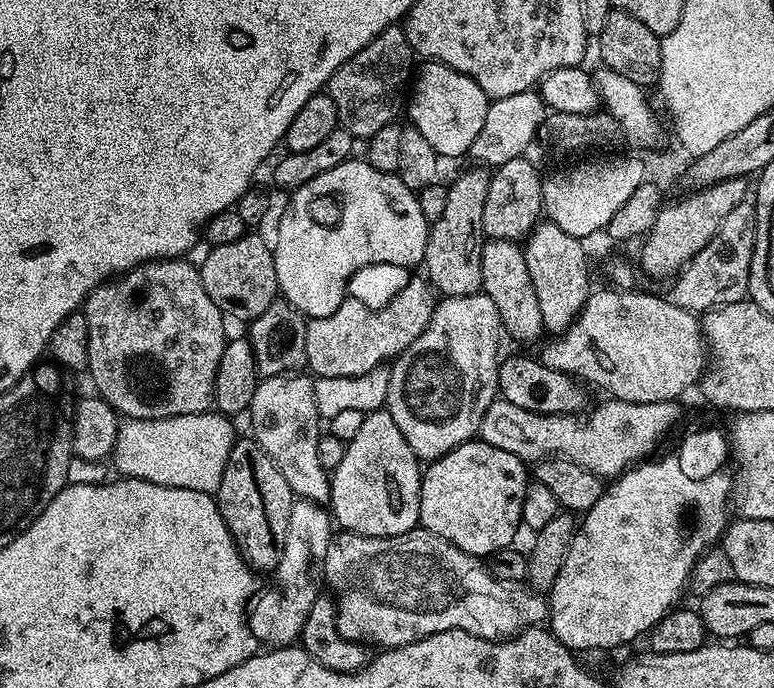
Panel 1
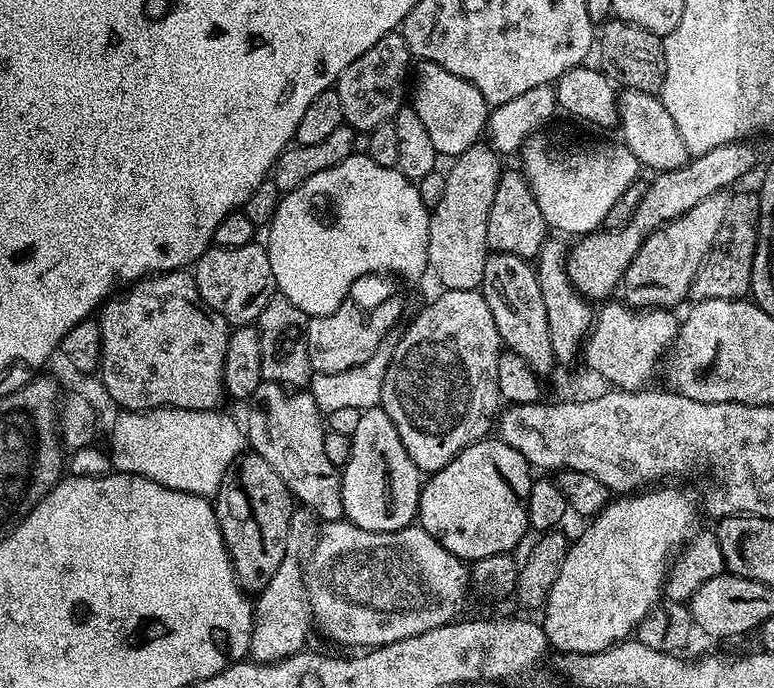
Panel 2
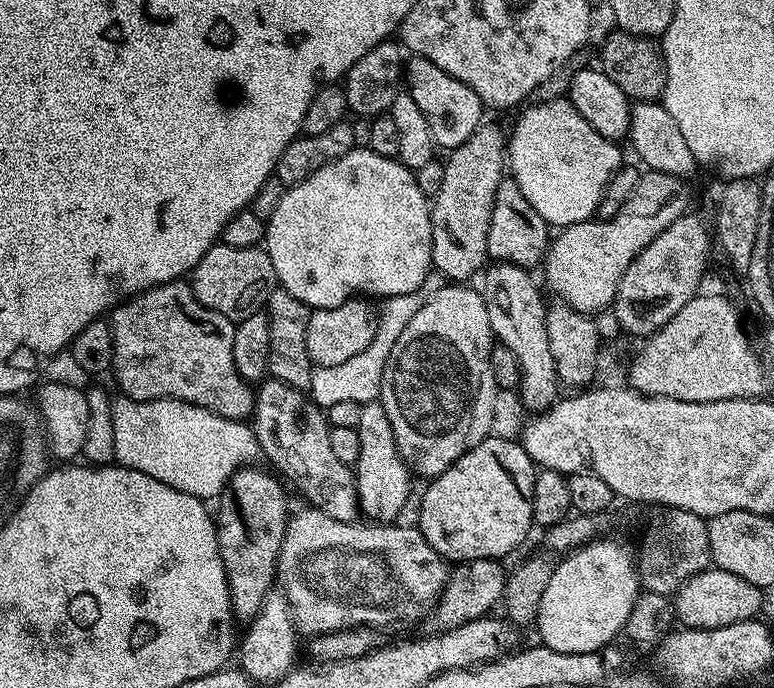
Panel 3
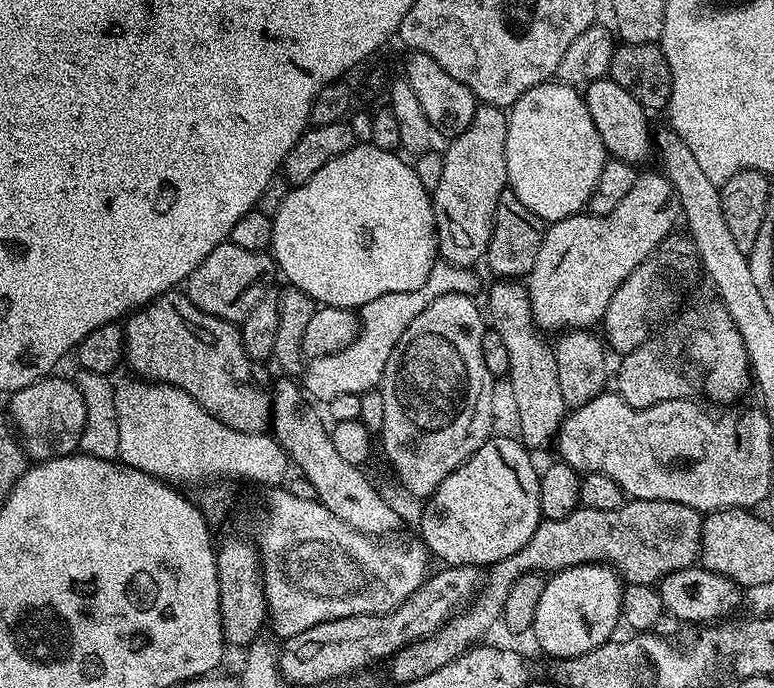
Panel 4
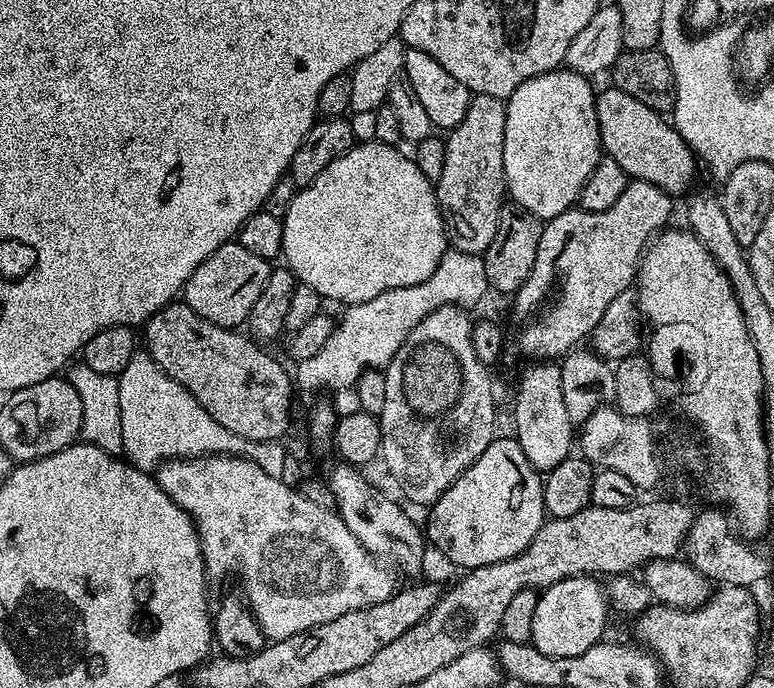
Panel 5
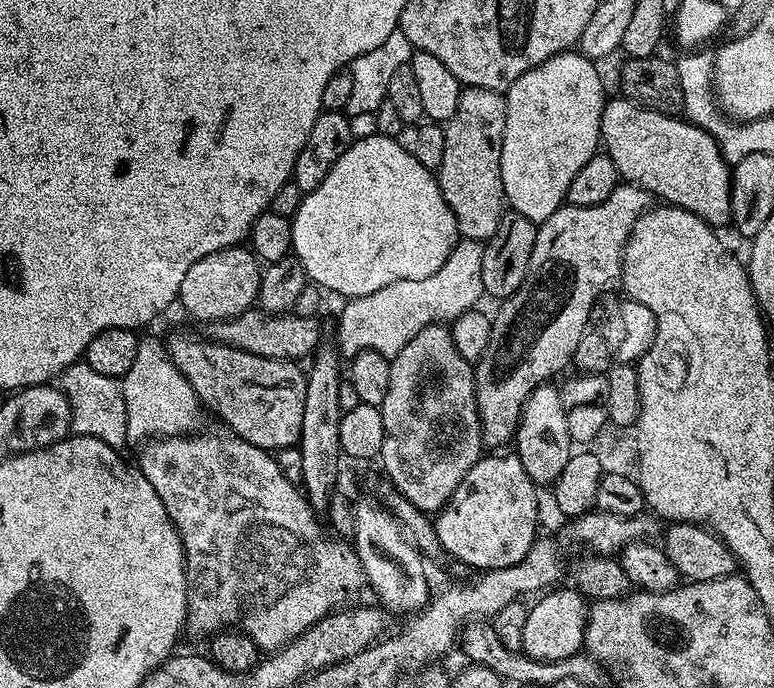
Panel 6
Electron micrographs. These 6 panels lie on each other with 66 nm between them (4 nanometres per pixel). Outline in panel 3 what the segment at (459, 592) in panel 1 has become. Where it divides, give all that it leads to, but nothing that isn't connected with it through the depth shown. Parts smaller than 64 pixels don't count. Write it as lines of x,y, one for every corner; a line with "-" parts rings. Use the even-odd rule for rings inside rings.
304,506
301,512
293,511
288,517
288,525
282,542
282,550
280,557
276,563
276,579
278,581
279,591
284,593
288,600
288,605
292,611
292,621
296,624
297,633
304,632
309,638
322,636
326,632
341,632
347,628
374,628
384,630
387,624
396,624
399,620
416,620
423,621
424,617
432,611
432,605
440,599
440,594
448,585
448,577
450,575
449,565
444,557
439,556
434,550
434,546
430,546
430,542
426,542
426,538
420,532
419,527
403,528
400,522
338,522
338,518
330,518
330,514
326,514
320,508

